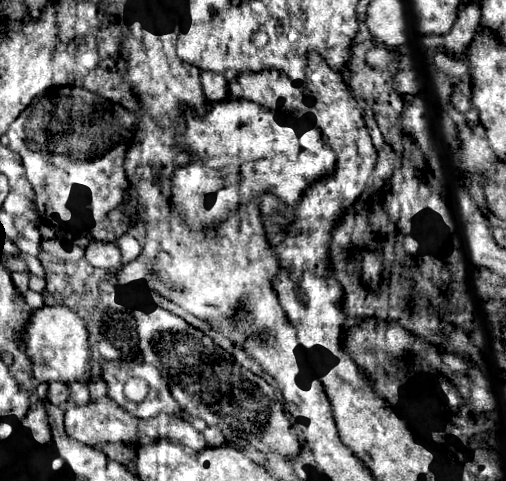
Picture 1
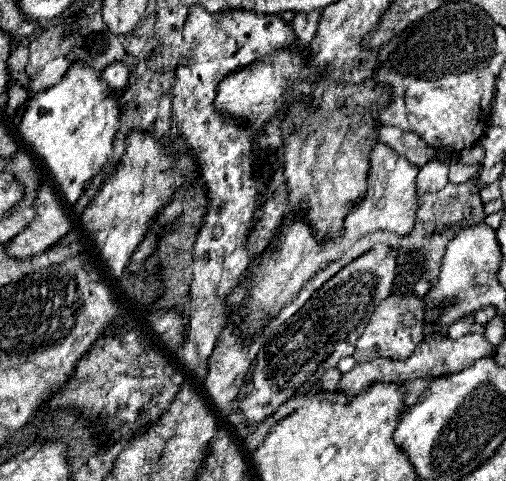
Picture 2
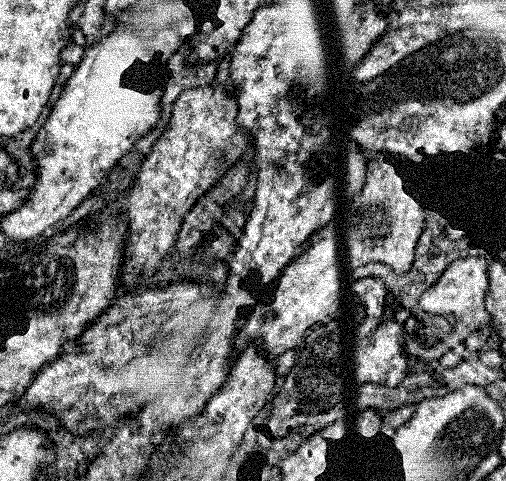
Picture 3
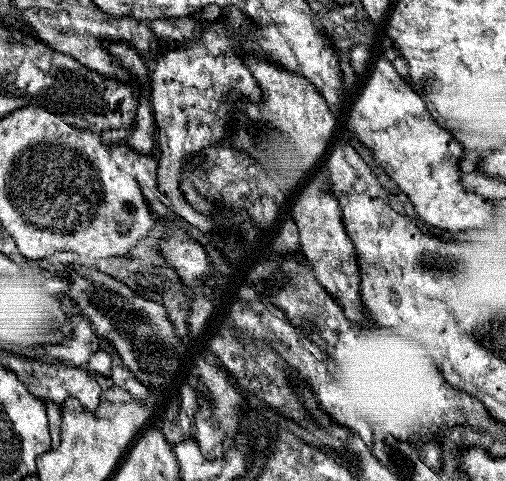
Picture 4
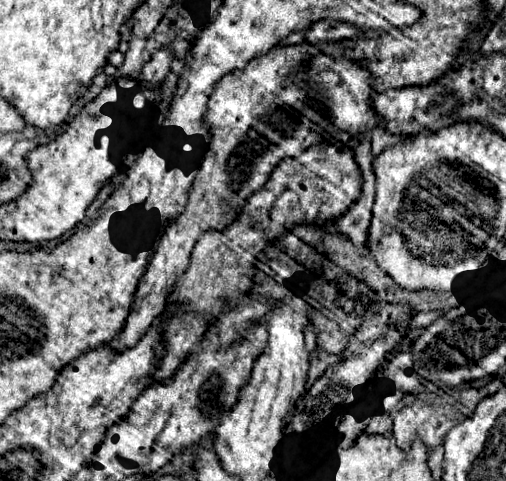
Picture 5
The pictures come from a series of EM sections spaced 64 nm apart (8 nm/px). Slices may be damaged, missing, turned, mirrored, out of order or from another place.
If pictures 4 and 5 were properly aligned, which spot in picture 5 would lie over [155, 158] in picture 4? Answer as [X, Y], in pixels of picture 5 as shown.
[376, 159]

